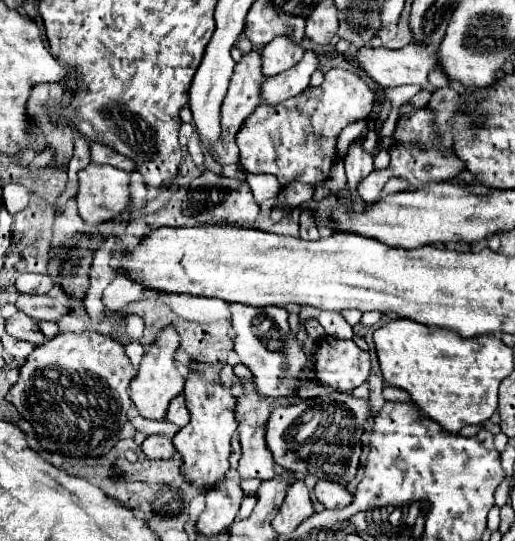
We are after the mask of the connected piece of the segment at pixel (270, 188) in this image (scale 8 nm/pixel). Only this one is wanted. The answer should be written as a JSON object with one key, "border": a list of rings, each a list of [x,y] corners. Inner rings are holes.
{"border":[[[248,175],[246,181],[258,203],[276,199],[276,195],[280,193],[280,183],[278,183],[278,179],[274,179],[274,175]]]}

